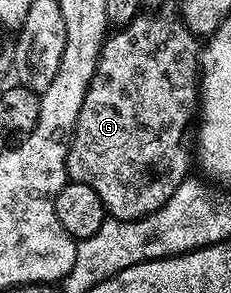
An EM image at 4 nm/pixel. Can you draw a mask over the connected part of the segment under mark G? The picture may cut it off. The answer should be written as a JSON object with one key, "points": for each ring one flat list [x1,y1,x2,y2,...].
{"points":[[138,16,129,26,119,27,105,38,92,83,86,92,86,100,82,100,82,112,78,112,78,120,72,130,72,141,68,143,69,179,82,184,90,184,90,188,94,188,94,192,98,192,105,211,113,219,121,222,133,222,135,218,145,218,148,214,153,214,158,208,162,208,162,204,166,204,166,200,170,200,170,196,174,196,176,189,183,184,185,178,189,177,190,150,189,147,188,150,184,147,184,133,188,130,188,110,195,111,198,106,197,39,185,28,183,21,163,22,160,18,144,17]]}

